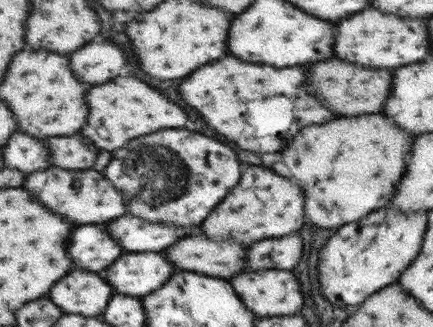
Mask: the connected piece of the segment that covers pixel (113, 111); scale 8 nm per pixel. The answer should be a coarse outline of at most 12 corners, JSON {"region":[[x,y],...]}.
{"region":[[135,76],[87,92],[78,132],[99,150],[189,120],[183,106]]}

